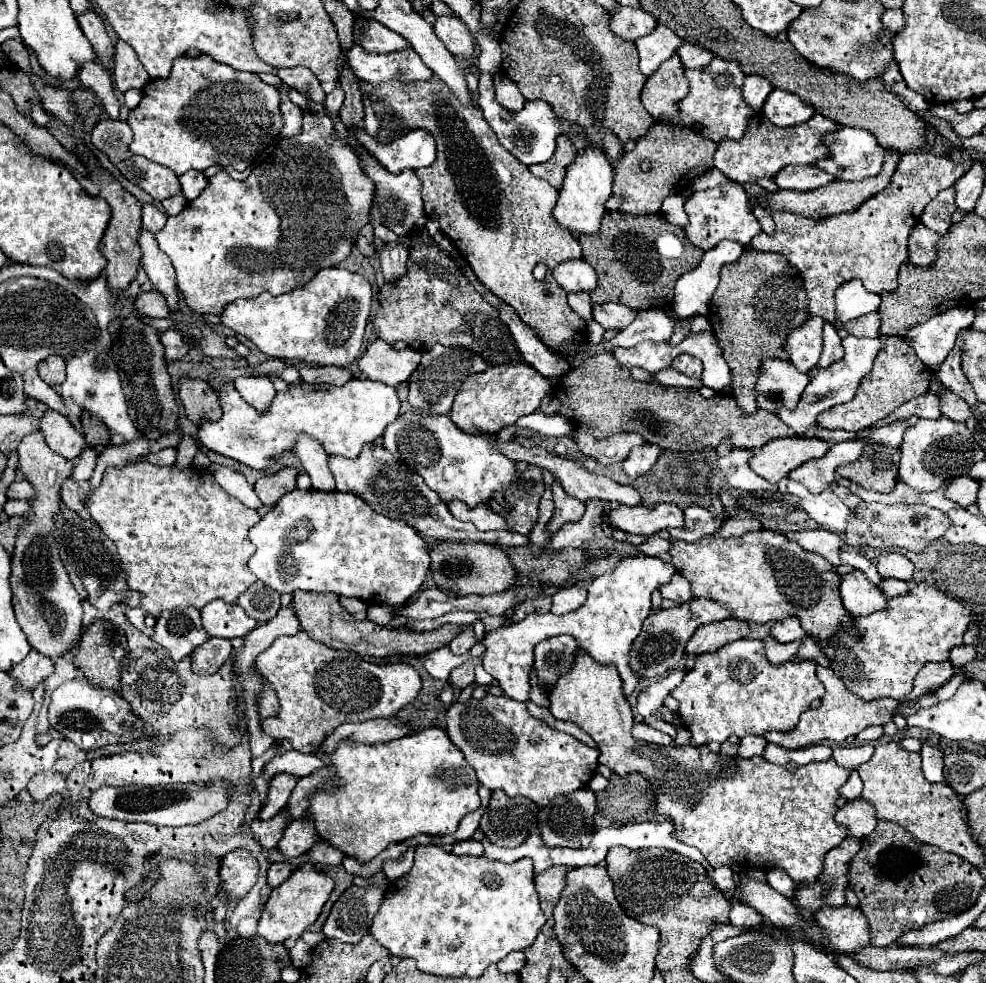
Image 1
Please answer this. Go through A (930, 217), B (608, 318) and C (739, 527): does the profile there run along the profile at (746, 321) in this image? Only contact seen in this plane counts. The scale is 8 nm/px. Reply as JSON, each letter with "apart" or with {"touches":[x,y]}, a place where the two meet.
{"A":"apart","B":"apart","C":"apart"}

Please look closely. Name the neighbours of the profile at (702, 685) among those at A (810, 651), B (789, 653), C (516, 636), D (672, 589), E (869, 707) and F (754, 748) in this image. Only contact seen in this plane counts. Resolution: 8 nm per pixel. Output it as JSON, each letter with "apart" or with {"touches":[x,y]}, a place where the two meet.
{"A":{"touches":[807,660]},"B":{"touches":[769,660]},"C":"apart","D":"apart","E":{"touches":[788,730]},"F":{"touches":[752,734]}}

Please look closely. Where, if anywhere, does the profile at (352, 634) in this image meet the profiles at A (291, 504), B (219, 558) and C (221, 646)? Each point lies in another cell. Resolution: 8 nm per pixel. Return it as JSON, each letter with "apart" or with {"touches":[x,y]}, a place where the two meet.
{"A":{"touches":[317,592]},"B":"apart","C":"apart"}

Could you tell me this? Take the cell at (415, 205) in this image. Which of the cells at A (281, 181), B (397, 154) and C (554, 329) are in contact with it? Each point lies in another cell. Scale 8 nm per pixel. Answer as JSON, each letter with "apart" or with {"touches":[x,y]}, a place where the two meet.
{"A":{"touches":[370,179]},"B":{"touches":[382,164]},"C":{"touches":[420,194]}}

